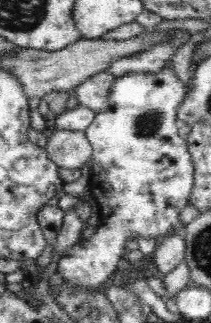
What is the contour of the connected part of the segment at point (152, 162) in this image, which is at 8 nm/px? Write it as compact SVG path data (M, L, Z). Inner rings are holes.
M164 68L156 73L131 73L130 75L118 77L114 84L111 86L110 94L108 94L108 106L106 110L98 112L95 119L90 123L90 126L86 128L85 135L89 140L89 143L93 146L93 169L91 172L91 178L89 182L89 194L88 197L92 201L96 201L100 208L100 223L97 226L97 231L89 239L80 240L75 245L64 252L64 255L59 259L58 264L58 277L62 277L68 285L76 286L76 289L90 290L96 292L101 287L109 284L111 277L117 270L117 264L120 258L123 258L126 254L126 241L130 237L136 239L150 237L158 238L158 236L166 236L174 224L181 223L180 212L184 210L186 204L188 204L189 196L191 195L194 184L194 169L193 162L191 161L190 153L188 152L187 139L182 138L179 135L179 123L177 120L178 105L182 102L184 95L188 93L182 87L180 79L176 77L176 73L173 69Z

